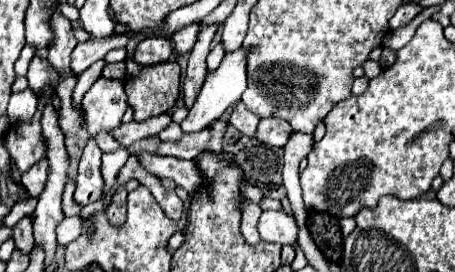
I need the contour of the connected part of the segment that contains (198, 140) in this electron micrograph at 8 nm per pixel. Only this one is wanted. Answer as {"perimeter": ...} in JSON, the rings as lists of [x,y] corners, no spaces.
{"perimeter":[[[213,122],[213,128],[203,128],[195,134],[183,134],[177,142],[161,142],[157,152],[159,156],[173,156],[181,160],[195,160],[203,152],[221,154],[221,142],[225,134],[225,122]]]}

